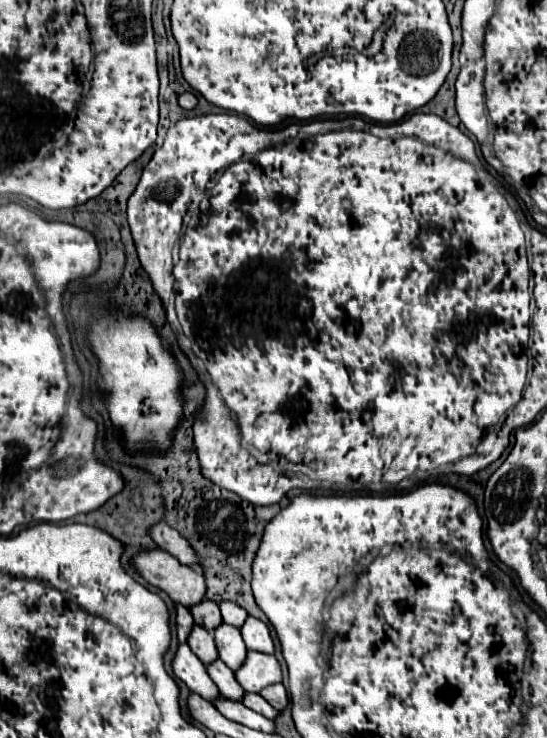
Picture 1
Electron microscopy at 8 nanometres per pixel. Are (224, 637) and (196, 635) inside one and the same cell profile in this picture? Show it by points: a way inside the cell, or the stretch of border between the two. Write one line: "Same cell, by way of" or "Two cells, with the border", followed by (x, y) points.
Two cells, with the border (212, 632), (212, 636), (214, 636), (214, 640), (220, 658)

